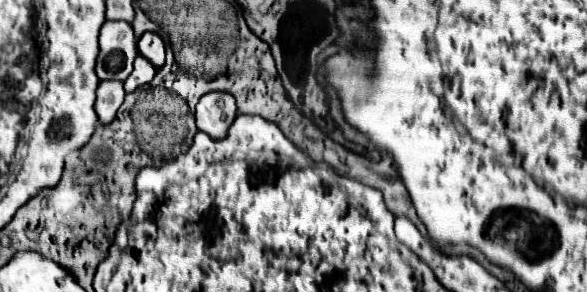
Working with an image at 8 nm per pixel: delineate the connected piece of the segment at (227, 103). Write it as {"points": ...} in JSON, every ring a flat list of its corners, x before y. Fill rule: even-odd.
{"points":[[209,92,199,100,195,118,201,132,219,140,227,134,229,126,237,118,235,98,227,92]]}

